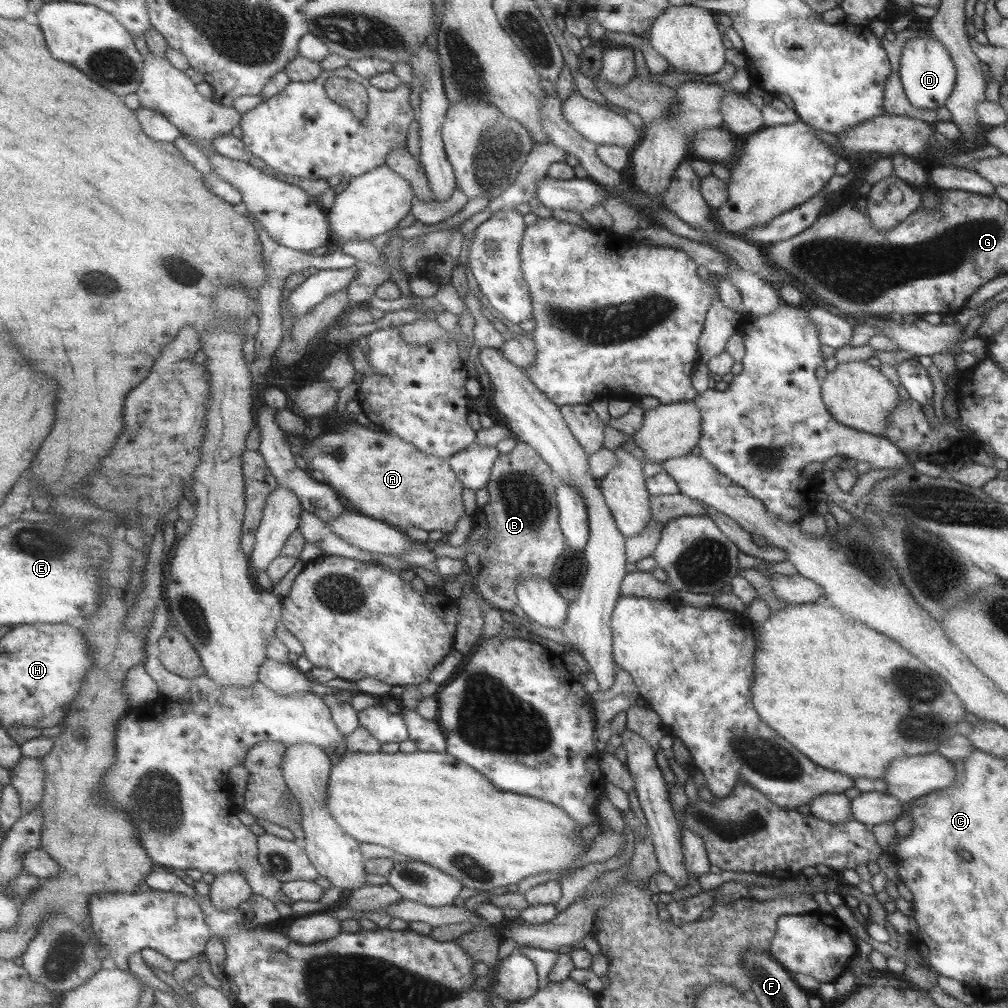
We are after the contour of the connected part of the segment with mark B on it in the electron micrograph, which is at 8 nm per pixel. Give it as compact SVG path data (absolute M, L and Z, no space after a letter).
M516 439L515 446L507 453L498 453L490 470L490 480L484 486L489 500L472 514L472 527L463 544L465 553L479 557L479 569L473 587L484 601L500 611L510 611L518 604L515 587L527 577L547 579L561 552L567 547L558 526L555 476L549 465L524 442Z

